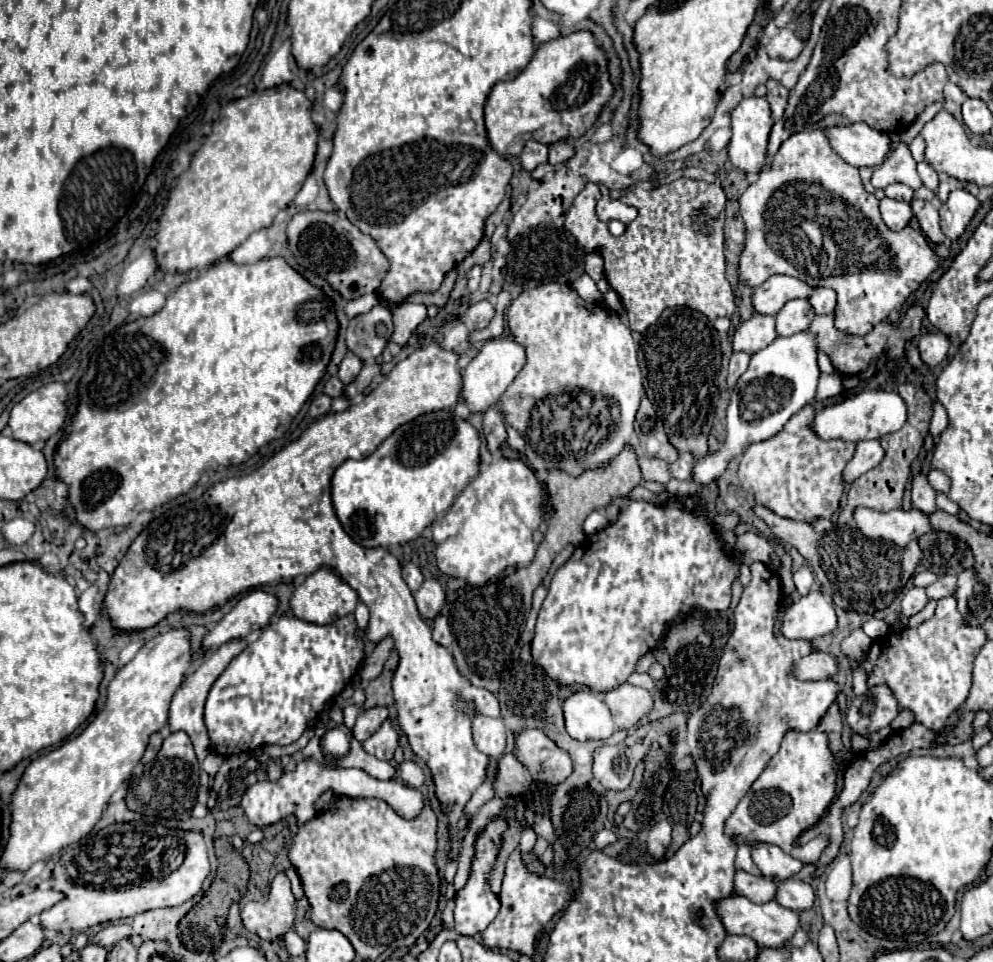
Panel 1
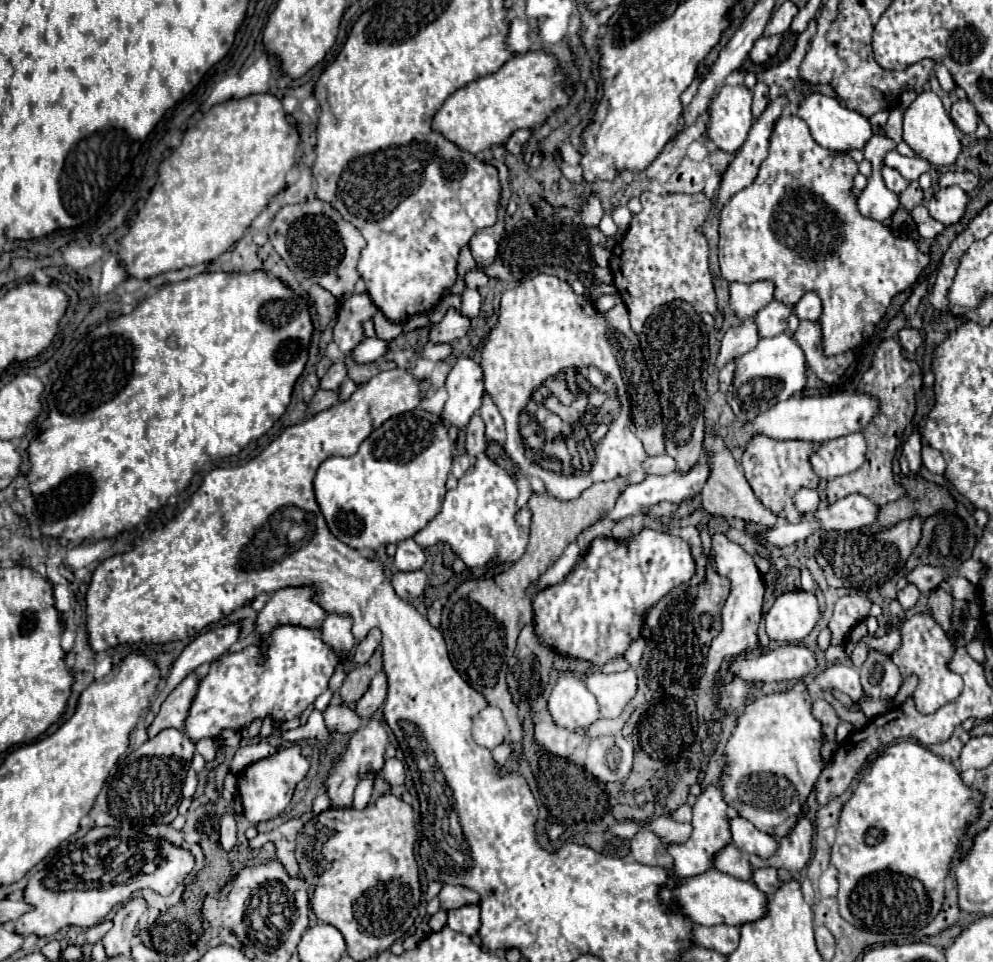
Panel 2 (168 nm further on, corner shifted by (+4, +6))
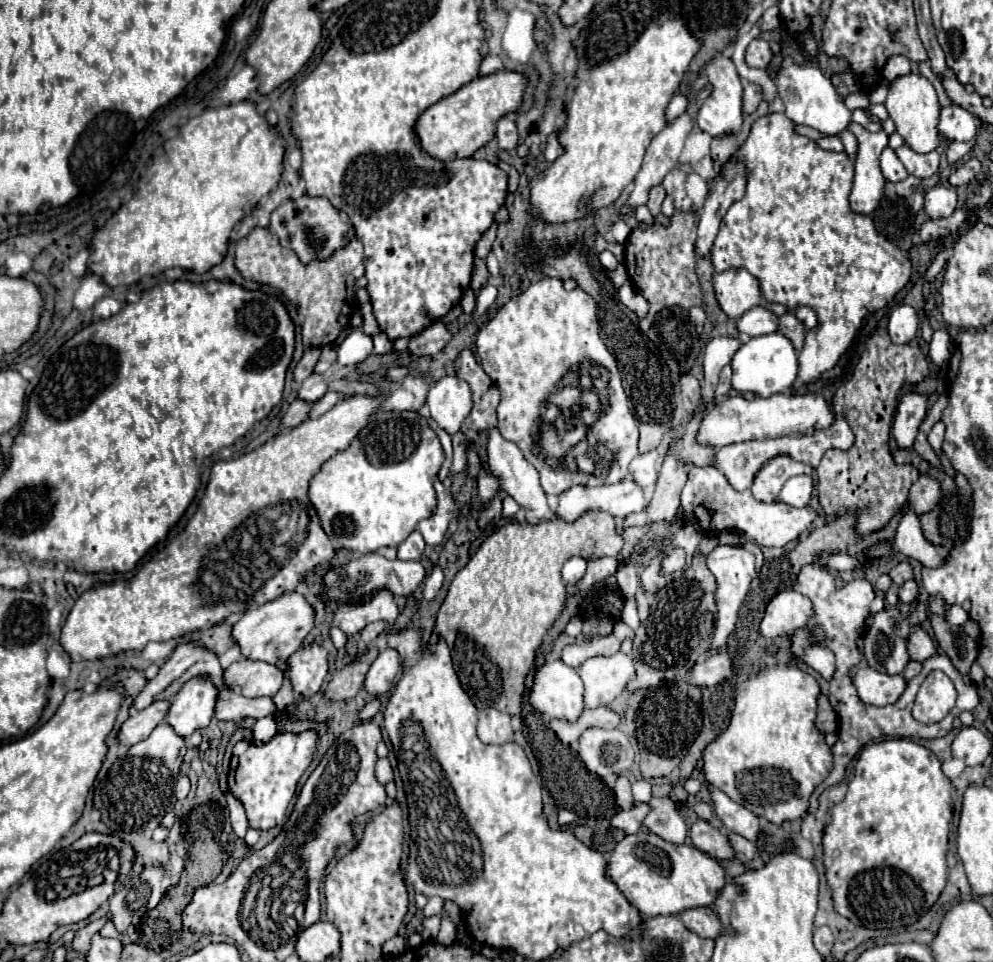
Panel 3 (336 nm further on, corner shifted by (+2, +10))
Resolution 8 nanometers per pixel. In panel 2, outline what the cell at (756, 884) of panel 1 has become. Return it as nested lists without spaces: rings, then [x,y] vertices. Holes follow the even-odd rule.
[[[732,843],[714,855],[714,867],[718,871],[734,875],[736,879],[742,879],[742,881],[752,877],[752,865],[750,865],[748,857],[744,853],[740,853]]]

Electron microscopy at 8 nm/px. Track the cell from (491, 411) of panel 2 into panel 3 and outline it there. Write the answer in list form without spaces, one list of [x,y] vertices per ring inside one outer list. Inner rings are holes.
[[[462,351],[456,359],[458,375],[468,381],[472,389],[474,407],[472,413],[466,417],[464,427],[470,431],[492,431],[498,427],[498,415],[496,407],[500,403],[500,391],[494,385],[494,381],[484,373],[484,369],[476,363],[472,351]]]

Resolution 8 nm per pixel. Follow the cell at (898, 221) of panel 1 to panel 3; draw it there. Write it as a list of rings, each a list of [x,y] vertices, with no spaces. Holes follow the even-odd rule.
[[[852,123],[850,129],[858,139],[858,157],[856,157],[856,175],[850,193],[850,207],[856,213],[870,215],[884,197],[886,179],[880,171],[880,153],[888,147],[888,135],[884,131],[870,133],[862,125]]]

